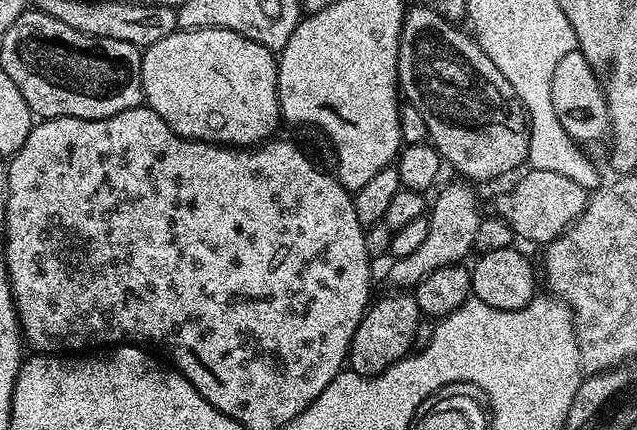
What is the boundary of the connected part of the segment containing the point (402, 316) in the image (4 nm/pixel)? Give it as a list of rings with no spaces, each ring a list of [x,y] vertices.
[[[395,292],[395,295],[374,301],[366,310],[355,336],[347,359],[348,365],[364,378],[374,378],[391,368],[399,359],[414,349],[416,329],[423,319],[416,297],[409,292]]]

